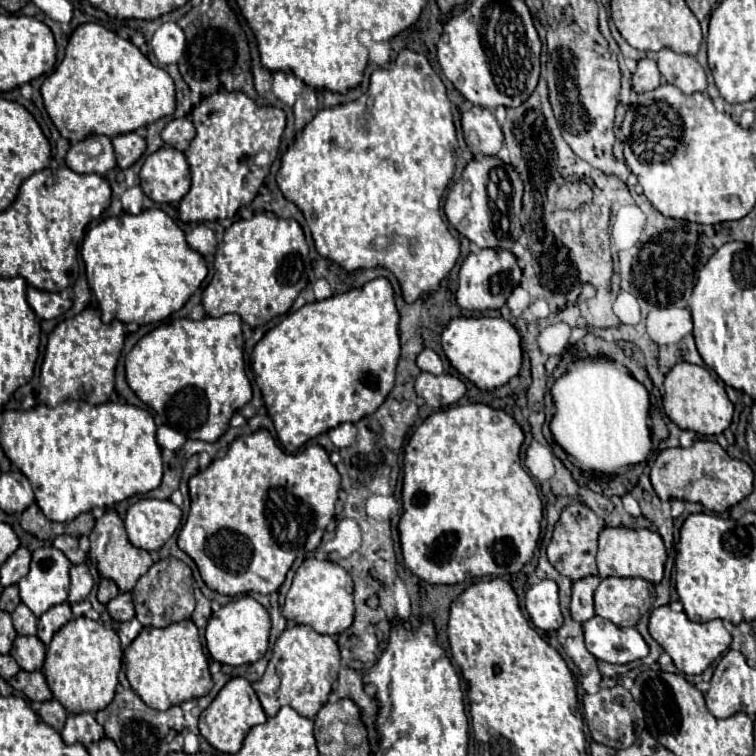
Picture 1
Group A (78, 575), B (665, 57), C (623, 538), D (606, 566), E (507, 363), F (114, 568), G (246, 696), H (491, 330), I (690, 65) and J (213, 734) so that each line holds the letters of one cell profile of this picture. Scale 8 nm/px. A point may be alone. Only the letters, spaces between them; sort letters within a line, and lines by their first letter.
A
B I
C D
E H
F
G J

